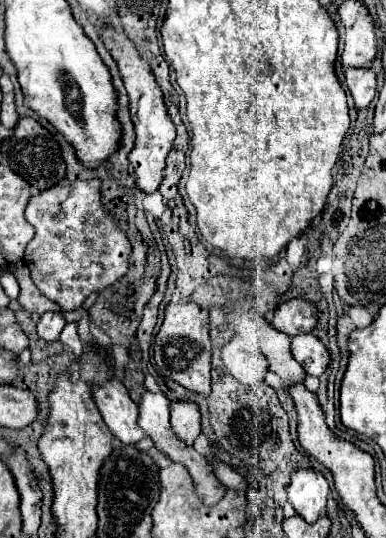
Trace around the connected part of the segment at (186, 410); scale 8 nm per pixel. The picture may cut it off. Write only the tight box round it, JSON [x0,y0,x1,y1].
[170,401,200,443]

